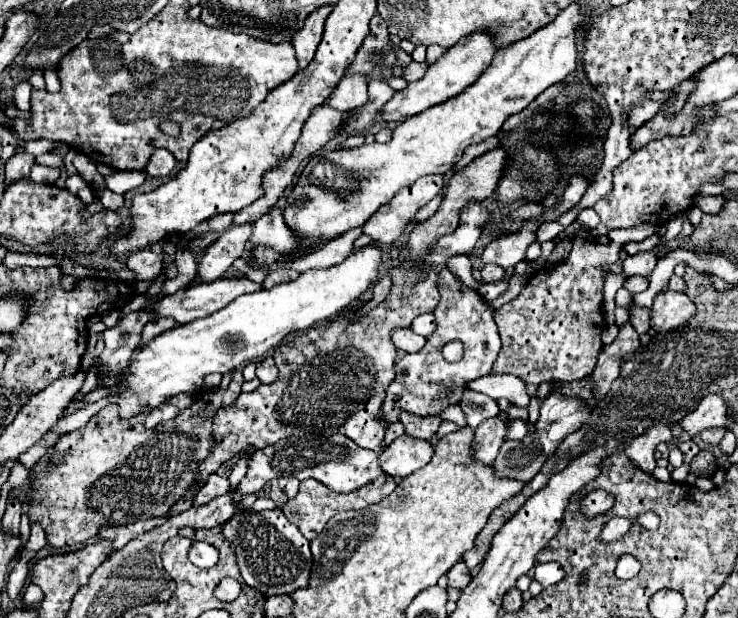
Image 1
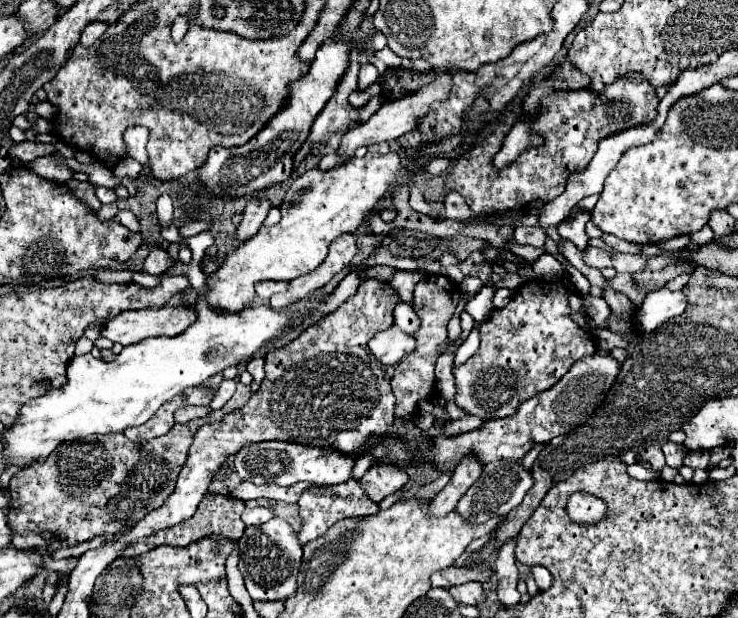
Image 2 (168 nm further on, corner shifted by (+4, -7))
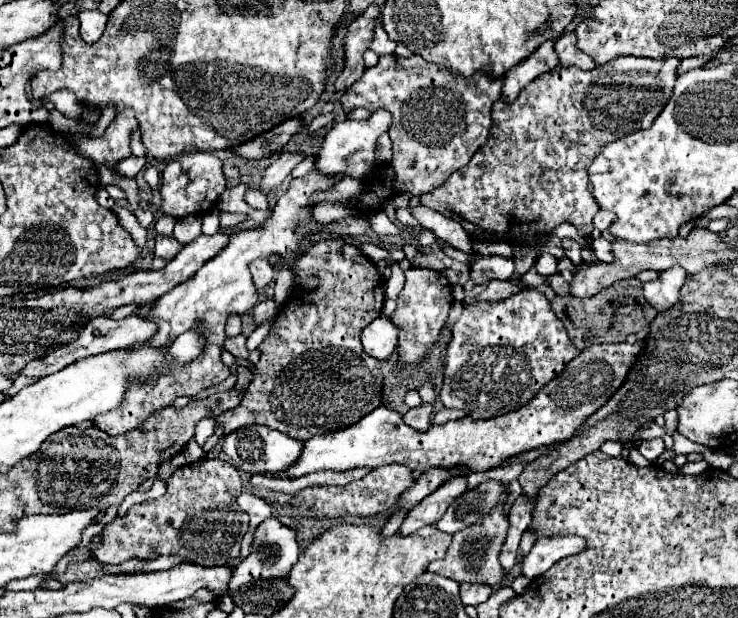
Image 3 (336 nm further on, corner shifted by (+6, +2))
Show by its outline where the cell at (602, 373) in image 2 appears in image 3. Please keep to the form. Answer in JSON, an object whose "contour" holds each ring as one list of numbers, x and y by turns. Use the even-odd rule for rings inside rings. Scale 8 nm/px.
{"contour":[[638,340,636,344,594,344,592,348,586,348,580,356,568,362,568,366,552,382,548,382,532,402,520,410,490,420,474,422,472,418,464,416,460,420,446,422,444,426,432,424,428,432,418,432,408,428,398,412,380,406,368,416,360,418,352,428,344,428,344,432,312,436,312,440,306,440,300,460,296,460,292,468,278,472,276,478,300,478,320,470,344,472,360,466,378,468,392,462,420,472,454,466,468,466,474,472,490,470,516,454,566,442,568,438,576,436,584,422,624,384,636,356,640,356,640,344,644,344,644,340]]}

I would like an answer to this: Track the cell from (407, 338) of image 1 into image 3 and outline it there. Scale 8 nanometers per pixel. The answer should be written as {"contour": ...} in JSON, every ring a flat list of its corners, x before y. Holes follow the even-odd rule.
{"contour":[[378,316,362,330,360,342,362,342,364,352,376,360,386,360,398,344,396,340,398,332,400,330,386,316]]}

